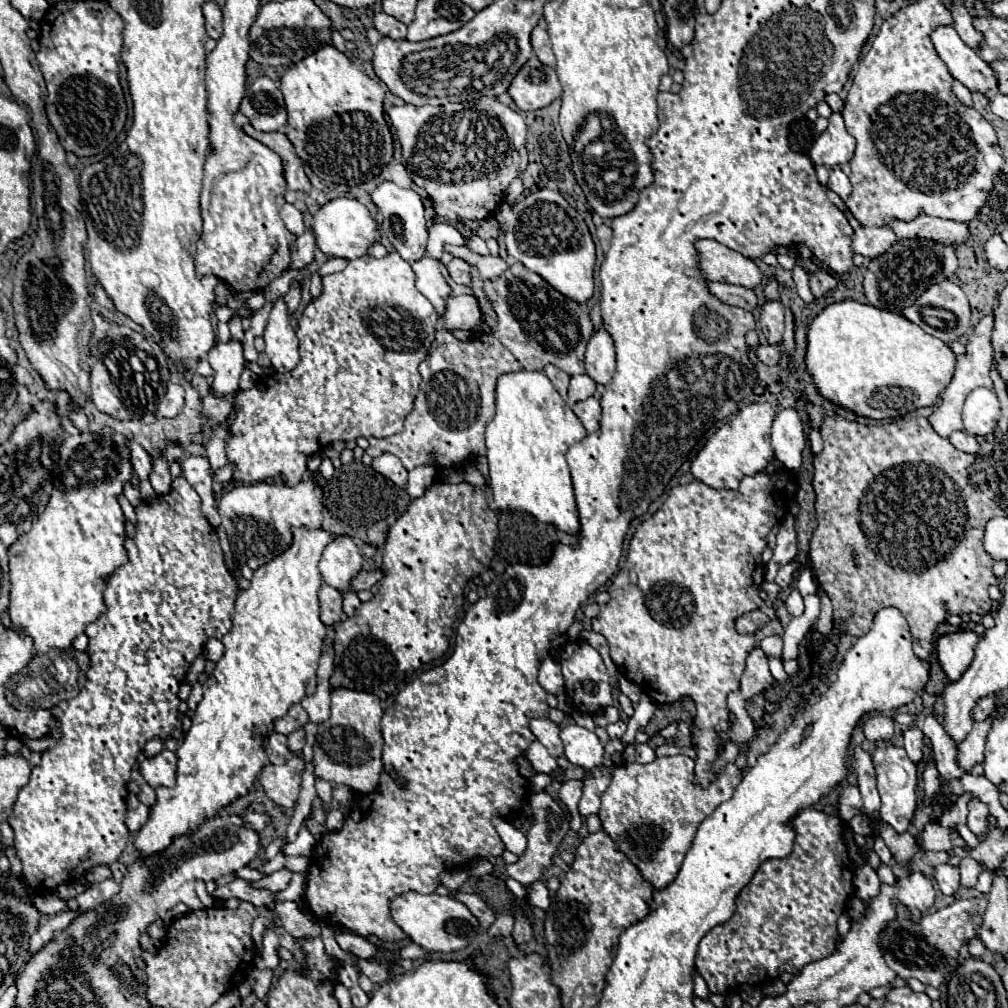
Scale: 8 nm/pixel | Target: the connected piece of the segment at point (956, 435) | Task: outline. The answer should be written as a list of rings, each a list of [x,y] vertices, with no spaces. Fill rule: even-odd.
[[[954,431],[948,439],[950,439],[950,443],[952,443],[956,449],[966,451],[966,453],[976,453],[976,451],[980,449],[976,437],[970,435],[970,433],[966,433],[966,431]]]

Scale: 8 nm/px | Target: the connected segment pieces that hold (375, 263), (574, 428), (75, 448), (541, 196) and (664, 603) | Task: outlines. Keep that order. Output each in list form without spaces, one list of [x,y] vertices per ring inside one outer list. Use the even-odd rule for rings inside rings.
[[[396,251],[388,253],[382,259],[376,259],[372,255],[364,255],[360,259],[348,261],[348,267],[344,271],[326,275],[322,279],[322,295],[318,299],[312,299],[304,307],[302,317],[298,321],[298,331],[296,331],[296,337],[300,341],[300,363],[298,363],[298,367],[292,369],[292,371],[288,371],[288,373],[274,373],[274,375],[262,379],[256,387],[252,387],[248,391],[240,391],[236,395],[236,401],[234,401],[236,419],[230,425],[232,437],[228,437],[228,449],[226,449],[228,459],[236,465],[234,477],[238,481],[244,481],[244,483],[256,483],[256,481],[264,481],[266,477],[284,475],[286,481],[288,481],[288,485],[296,485],[296,483],[300,483],[300,479],[304,475],[304,471],[298,471],[298,453],[304,453],[306,457],[310,457],[312,453],[322,451],[332,441],[354,441],[356,437],[366,437],[368,439],[368,437],[388,437],[388,435],[400,433],[406,415],[412,411],[412,401],[416,399],[418,383],[420,383],[418,365],[428,355],[428,349],[430,349],[430,345],[434,341],[436,325],[438,325],[438,313],[436,313],[436,309],[414,287],[414,273],[410,269],[410,263],[404,261]]]
[[[516,371],[498,377],[496,415],[486,427],[494,509],[518,509],[578,535],[578,513],[566,451],[586,431],[542,371]]]
[[[104,431],[104,433],[80,433],[80,435],[66,437],[66,439],[62,441],[62,445],[60,445],[60,463],[64,463],[64,465],[62,465],[62,467],[64,467],[64,469],[62,469],[62,477],[60,477],[62,481],[56,483],[58,487],[52,491],[50,501],[48,501],[44,513],[38,517],[38,521],[32,525],[32,529],[30,529],[28,533],[20,535],[18,541],[8,547],[8,557],[10,557],[10,605],[8,605],[8,615],[10,615],[10,619],[12,619],[12,627],[14,627],[20,635],[26,635],[26,637],[32,639],[36,653],[48,653],[48,649],[54,649],[54,647],[56,647],[56,649],[68,649],[68,647],[72,645],[72,641],[84,631],[84,627],[86,627],[88,623],[96,621],[98,615],[106,609],[106,607],[104,607],[104,599],[102,599],[104,583],[106,583],[106,579],[108,579],[120,565],[124,565],[124,563],[128,561],[128,557],[126,557],[126,553],[124,553],[124,535],[126,535],[126,531],[124,531],[124,513],[122,513],[122,509],[120,509],[120,505],[118,505],[118,501],[116,501],[116,495],[122,493],[122,485],[124,485],[126,481],[130,481],[130,475],[132,475],[132,465],[130,465],[130,461],[128,461],[126,437],[122,437],[120,433],[114,433],[114,431]],[[68,463],[84,463],[84,465],[90,463],[90,471],[84,473],[84,479],[80,479],[80,483],[76,483],[78,477],[76,477],[76,473],[72,471],[72,465],[68,465]]]
[[[538,189],[528,193],[514,205],[502,203],[496,211],[498,223],[504,225],[506,249],[510,257],[524,263],[530,271],[536,271],[554,289],[572,297],[574,301],[588,301],[594,291],[594,241],[582,215],[558,193],[550,189]]]
[[[782,467],[778,471],[774,471],[772,475],[766,473],[766,471],[758,471],[756,475],[750,475],[750,477],[744,477],[742,483],[740,483],[740,489],[736,491],[716,491],[708,485],[704,485],[702,481],[692,481],[688,485],[678,485],[670,491],[668,499],[664,501],[664,505],[660,507],[660,511],[656,511],[650,519],[646,519],[634,533],[632,541],[630,541],[630,547],[628,547],[628,559],[624,563],[624,567],[616,573],[616,577],[612,579],[610,587],[608,587],[608,593],[612,595],[610,601],[606,605],[600,605],[600,613],[596,619],[592,619],[592,629],[600,635],[606,637],[608,645],[610,645],[610,657],[612,661],[616,663],[618,671],[630,679],[632,683],[636,683],[654,703],[672,703],[680,697],[690,697],[694,699],[696,703],[696,717],[694,717],[694,745],[696,745],[696,751],[698,751],[698,759],[696,759],[696,781],[700,781],[700,785],[708,785],[708,781],[712,781],[712,777],[716,777],[712,771],[710,771],[710,765],[714,763],[716,755],[718,755],[718,731],[720,729],[728,729],[730,723],[728,723],[728,707],[726,707],[726,695],[730,691],[736,691],[740,687],[740,677],[742,677],[742,671],[746,667],[746,657],[752,653],[752,649],[756,647],[756,639],[754,635],[740,635],[736,633],[734,629],[734,621],[736,617],[744,615],[744,613],[750,613],[758,607],[762,607],[762,599],[760,599],[760,585],[764,583],[764,563],[760,559],[760,553],[768,547],[768,535],[772,531],[774,525],[782,523],[784,517],[788,515],[790,511],[790,505],[794,503],[796,499],[796,491],[798,491],[798,481],[796,481],[796,475],[794,471]]]

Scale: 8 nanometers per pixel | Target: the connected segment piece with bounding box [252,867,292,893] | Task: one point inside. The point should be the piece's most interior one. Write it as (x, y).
(278, 881)

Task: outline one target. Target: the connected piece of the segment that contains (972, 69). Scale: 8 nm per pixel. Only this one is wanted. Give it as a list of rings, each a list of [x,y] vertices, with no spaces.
[[[938,25],[932,33],[932,43],[938,57],[946,63],[950,75],[964,83],[970,91],[986,93],[988,89],[996,87],[998,81],[992,67],[958,37],[952,25]]]

